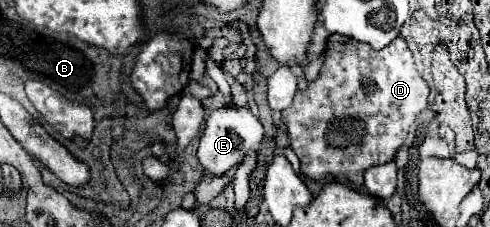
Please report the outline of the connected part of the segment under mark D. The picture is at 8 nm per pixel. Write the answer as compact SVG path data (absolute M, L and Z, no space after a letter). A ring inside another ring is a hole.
M332 34L326 44L320 78L310 82L304 92L296 92L292 106L282 112L292 150L300 160L302 174L312 180L332 176L338 180L348 180L352 186L360 188L362 176L370 166L394 160L398 148L408 134L408 128L412 126L416 116L428 106L428 94L430 88L426 80L416 72L412 52L408 50L402 36L398 36L384 50L376 52L364 42Z

